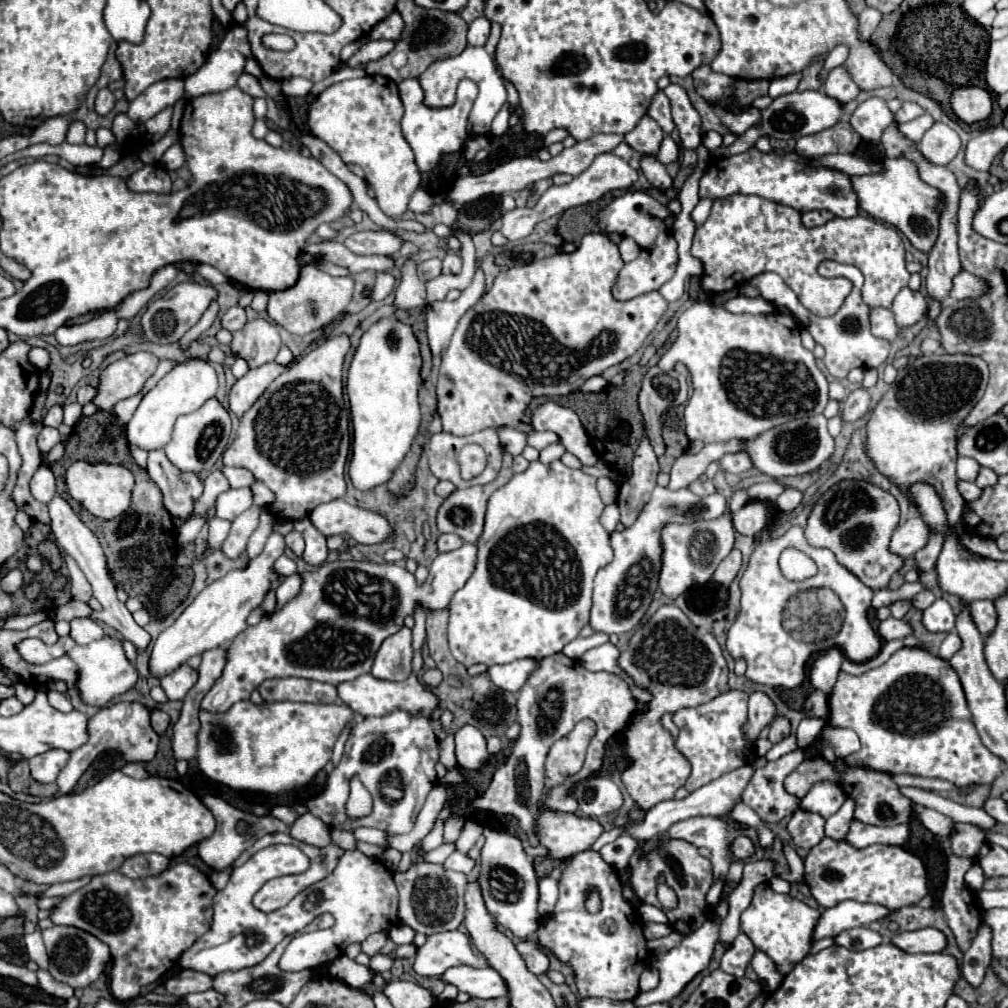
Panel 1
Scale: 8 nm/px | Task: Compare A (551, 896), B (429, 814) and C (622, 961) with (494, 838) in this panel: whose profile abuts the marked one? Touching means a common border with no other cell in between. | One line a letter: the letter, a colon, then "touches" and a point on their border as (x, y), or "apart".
A: touches (538, 899)
B: apart
C: touches (537, 928)

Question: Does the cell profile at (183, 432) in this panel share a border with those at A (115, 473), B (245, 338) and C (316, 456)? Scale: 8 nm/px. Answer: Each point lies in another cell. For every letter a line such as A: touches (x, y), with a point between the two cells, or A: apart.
A: apart
B: apart
C: touches (228, 443)

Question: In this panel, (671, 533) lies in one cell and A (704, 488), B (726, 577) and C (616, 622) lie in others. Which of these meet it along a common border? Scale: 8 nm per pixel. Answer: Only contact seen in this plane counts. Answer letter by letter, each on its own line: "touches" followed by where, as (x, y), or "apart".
A: apart
B: touches (720, 561)
C: touches (678, 523)

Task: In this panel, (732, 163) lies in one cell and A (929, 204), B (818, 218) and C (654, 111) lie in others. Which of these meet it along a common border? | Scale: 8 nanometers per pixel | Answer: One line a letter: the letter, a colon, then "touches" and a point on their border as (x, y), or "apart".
A: touches (853, 191)
B: touches (820, 209)
C: apart

